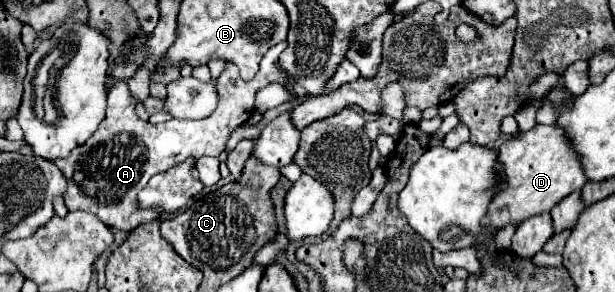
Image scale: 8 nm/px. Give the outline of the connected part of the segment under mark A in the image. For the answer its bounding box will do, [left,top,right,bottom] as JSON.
[54,42,286,230]

